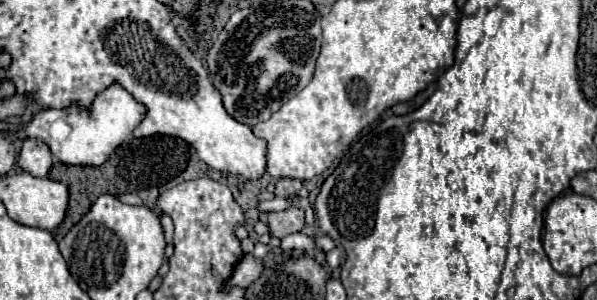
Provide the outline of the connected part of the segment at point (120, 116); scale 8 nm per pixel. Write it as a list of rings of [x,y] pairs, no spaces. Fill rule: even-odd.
[[[120,83],[108,85],[104,91],[100,91],[90,107],[78,107],[72,103],[66,109],[40,109],[30,123],[22,125],[16,135],[20,139],[40,139],[48,145],[50,153],[62,161],[64,165],[92,165],[100,167],[112,153],[114,149],[124,143],[126,139],[132,137],[132,131],[142,123],[146,117],[146,107],[138,103],[132,93],[128,93]],[[64,121],[70,127],[70,133],[64,139],[58,139],[50,135],[50,129],[54,123]]]

